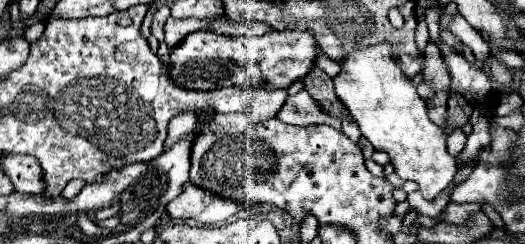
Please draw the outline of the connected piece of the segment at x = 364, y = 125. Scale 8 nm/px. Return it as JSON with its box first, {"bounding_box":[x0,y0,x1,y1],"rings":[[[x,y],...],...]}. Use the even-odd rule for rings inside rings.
{"bounding_box":[333,42,457,200],"rings":[[[379,42],[343,56],[339,60],[341,70],[333,76],[335,94],[373,148],[391,156],[395,174],[403,180],[417,182],[421,194],[433,200],[453,180],[457,164],[455,158],[447,154],[443,130],[429,120],[427,102],[417,94],[413,80],[401,70],[391,46],[391,42]]]}

